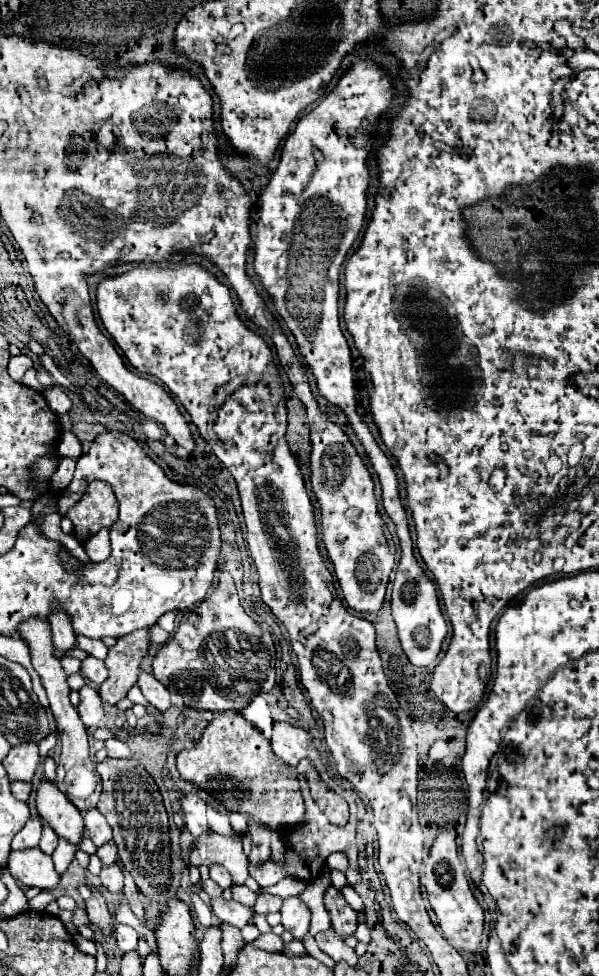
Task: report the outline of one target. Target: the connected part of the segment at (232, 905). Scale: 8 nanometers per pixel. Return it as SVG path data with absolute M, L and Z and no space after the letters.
M220 897L220 899L212 899L212 901L210 901L210 907L212 907L214 915L216 915L222 923L228 921L228 923L236 925L238 929L242 929L242 927L248 923L248 919L254 915L252 909L236 903L236 901L226 901L226 899L222 899L222 897Z

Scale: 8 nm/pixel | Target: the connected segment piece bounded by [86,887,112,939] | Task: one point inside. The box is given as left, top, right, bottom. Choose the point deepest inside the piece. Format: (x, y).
(100, 917)

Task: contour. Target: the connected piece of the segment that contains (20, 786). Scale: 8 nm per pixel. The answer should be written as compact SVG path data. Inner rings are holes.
M22 781L12 783L12 795L14 795L16 799L20 799L20 801L28 801L30 791L32 791L32 785L30 785L30 783L22 783Z

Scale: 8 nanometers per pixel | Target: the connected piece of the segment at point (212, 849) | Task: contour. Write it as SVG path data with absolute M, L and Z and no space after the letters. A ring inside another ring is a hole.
M222 835L200 837L190 853L188 867L210 867L222 865L232 877L232 883L242 885L248 879L248 857L244 855L243 845L238 841L226 839Z

